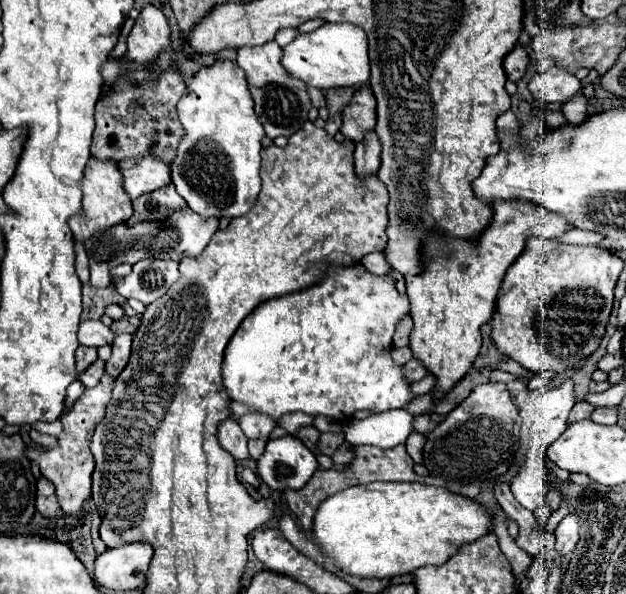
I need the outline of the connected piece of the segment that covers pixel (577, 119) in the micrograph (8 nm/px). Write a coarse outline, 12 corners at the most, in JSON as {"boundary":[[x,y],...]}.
{"boundary":[[575,96],[563,106],[573,126],[587,118],[587,98]]}

